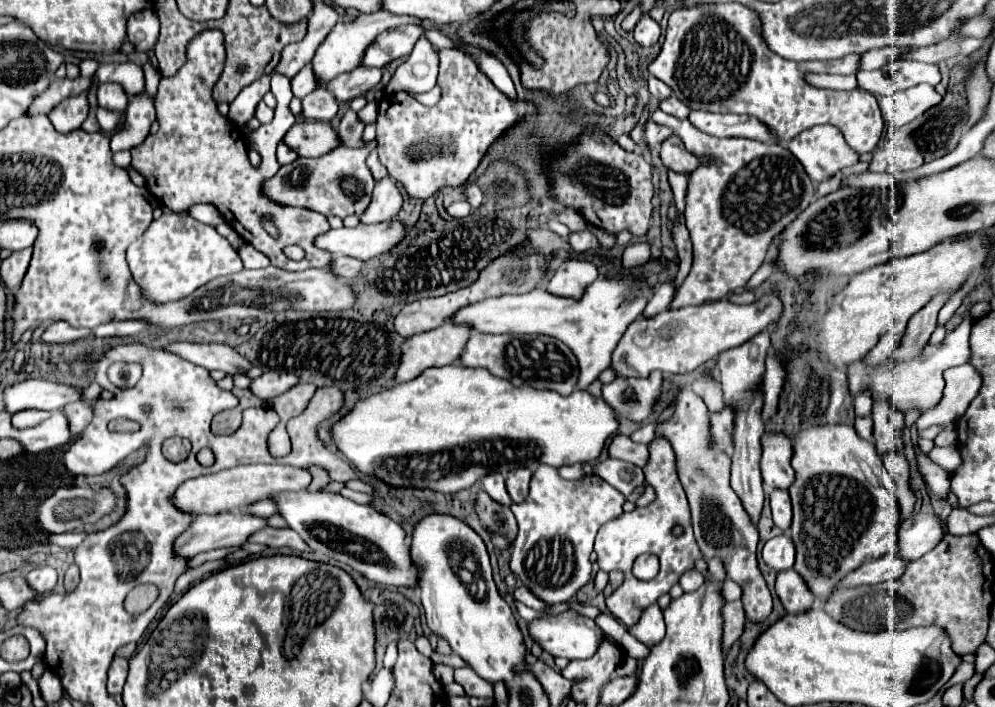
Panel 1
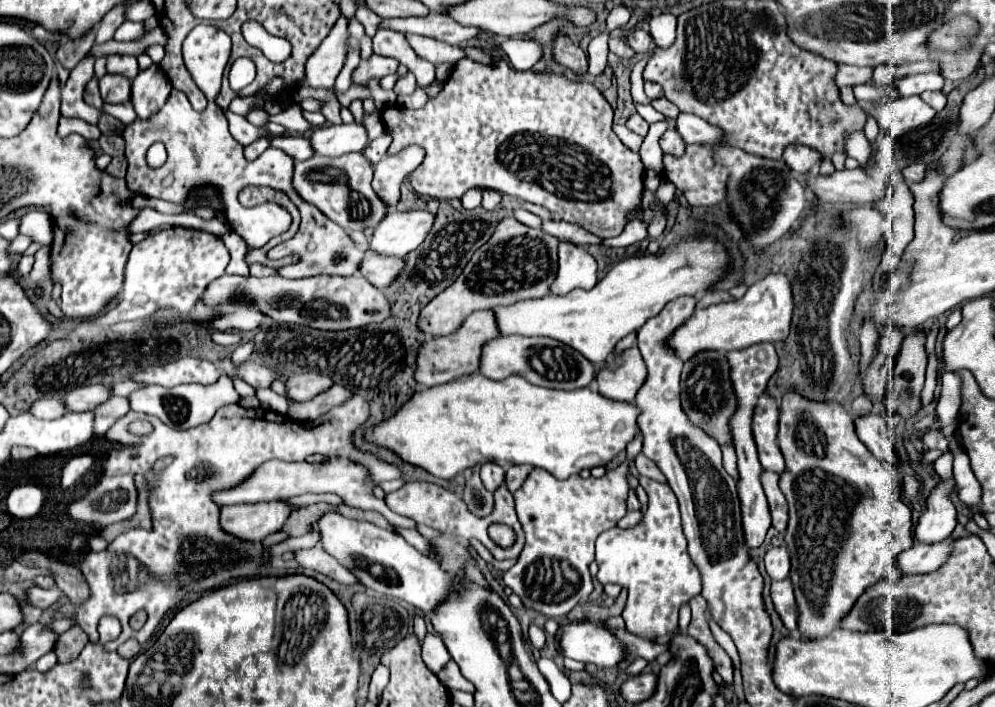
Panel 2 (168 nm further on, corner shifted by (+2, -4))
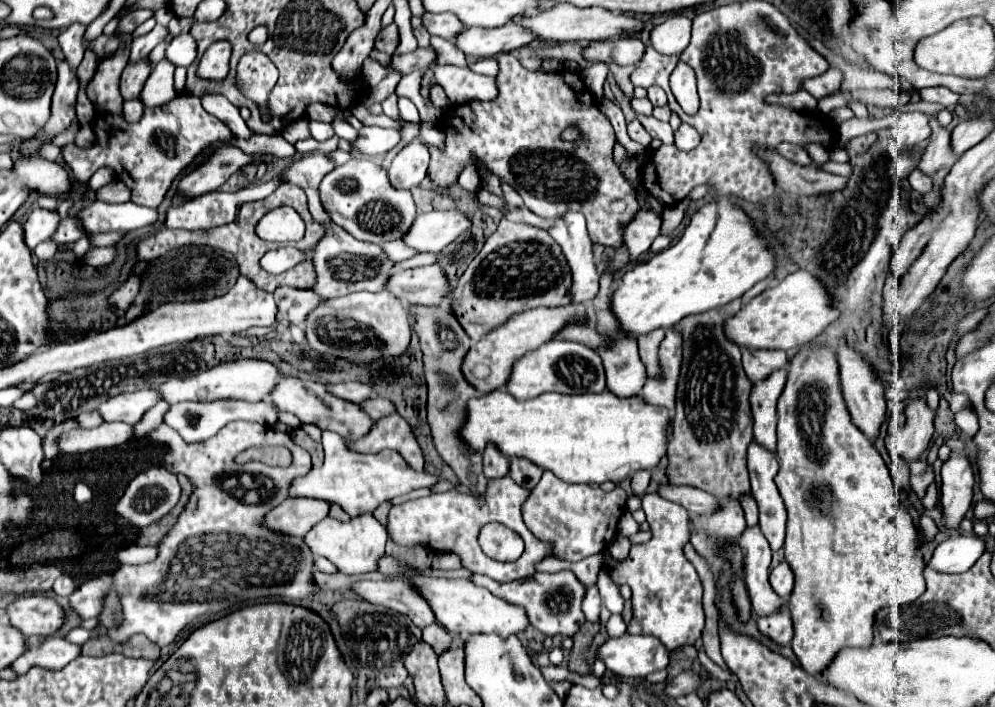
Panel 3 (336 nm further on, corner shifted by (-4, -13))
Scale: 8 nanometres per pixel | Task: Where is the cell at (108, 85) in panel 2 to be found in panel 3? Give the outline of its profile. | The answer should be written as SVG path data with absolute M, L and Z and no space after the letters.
M147 59L139 61L139 63L133 63L133 65L127 65L123 69L123 75L121 75L121 83L119 83L119 89L121 89L121 97L123 99L137 99L147 77L151 73L151 65Z

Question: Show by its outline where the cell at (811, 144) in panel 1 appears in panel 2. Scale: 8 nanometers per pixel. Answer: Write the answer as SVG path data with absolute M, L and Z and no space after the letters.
M789 144L789 148L785 148L783 152L783 160L795 174L803 174L813 170L819 164L821 156L819 152L811 148L803 148L801 144Z

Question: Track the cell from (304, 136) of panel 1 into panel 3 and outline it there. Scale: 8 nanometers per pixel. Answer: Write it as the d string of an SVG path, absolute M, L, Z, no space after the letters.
M361 127L357 139L351 143L351 147L363 155L375 157L385 155L389 149L393 149L399 143L399 131L397 129L381 129L381 127Z

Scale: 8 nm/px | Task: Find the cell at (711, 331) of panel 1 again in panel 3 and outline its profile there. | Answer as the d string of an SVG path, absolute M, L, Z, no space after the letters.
M795 271L781 283L765 289L761 295L751 299L735 317L727 319L723 329L727 341L747 349L783 349L791 351L799 345L809 343L829 323L837 319L837 309L831 307L829 295L823 285L807 271Z

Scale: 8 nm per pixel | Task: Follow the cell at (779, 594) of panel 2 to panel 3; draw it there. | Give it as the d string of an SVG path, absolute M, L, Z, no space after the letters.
M787 601L783 605L781 613L769 613L765 617L759 617L757 625L759 625L761 633L769 635L779 645L791 645L791 641L793 641L793 621L789 617Z

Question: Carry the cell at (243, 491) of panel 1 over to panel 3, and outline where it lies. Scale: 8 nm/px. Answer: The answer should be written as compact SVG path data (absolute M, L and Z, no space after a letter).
M333 431L321 433L321 443L325 449L325 463L317 471L309 471L303 477L295 477L289 485L289 497L317 497L329 503L337 503L349 517L357 517L361 513L373 513L383 501L405 495L419 487L431 487L437 477L421 471L415 473L399 453L383 449L375 455L361 455L345 449L343 439Z

